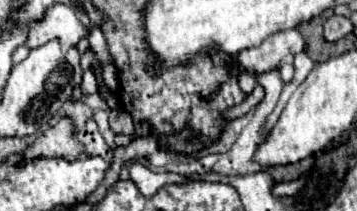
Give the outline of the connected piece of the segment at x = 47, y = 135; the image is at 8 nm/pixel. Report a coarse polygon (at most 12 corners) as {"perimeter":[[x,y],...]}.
{"perimeter":[[69,117],[23,151],[37,157],[79,159],[85,147],[73,137]]}

